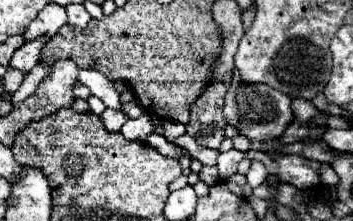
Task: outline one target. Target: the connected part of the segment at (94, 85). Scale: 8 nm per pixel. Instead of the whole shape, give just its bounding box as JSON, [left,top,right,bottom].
[79,70,145,118]

